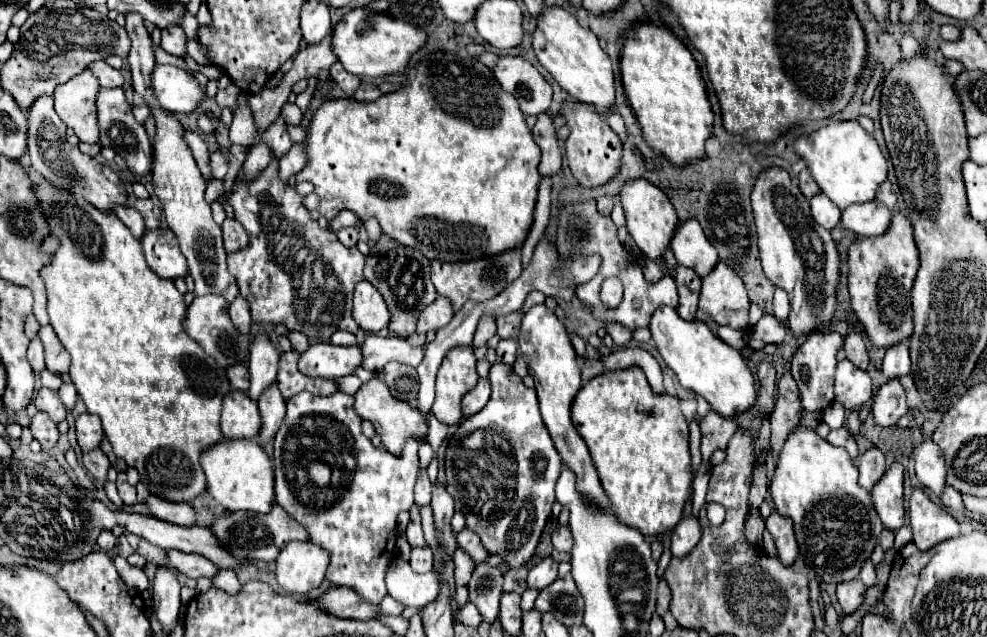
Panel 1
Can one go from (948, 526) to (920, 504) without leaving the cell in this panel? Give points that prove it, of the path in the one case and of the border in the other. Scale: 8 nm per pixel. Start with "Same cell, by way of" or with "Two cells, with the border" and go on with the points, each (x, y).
Same cell, by way of (930, 517)

